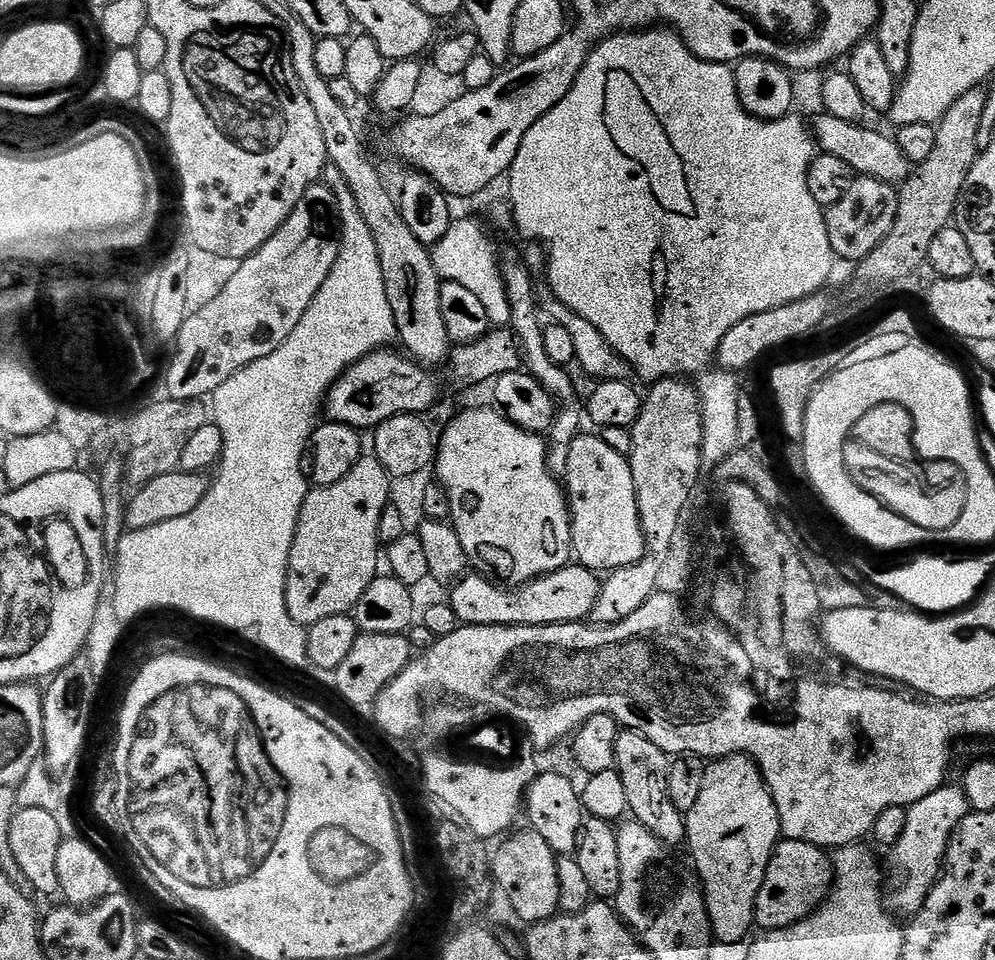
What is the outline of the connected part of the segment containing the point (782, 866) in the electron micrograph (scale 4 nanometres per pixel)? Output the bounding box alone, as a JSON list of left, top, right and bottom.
[755,839,834,930]

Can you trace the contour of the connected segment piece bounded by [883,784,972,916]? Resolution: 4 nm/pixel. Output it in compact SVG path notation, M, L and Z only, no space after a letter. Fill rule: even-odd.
M945 784L908 808L902 837L891 849L891 890L883 891L885 908L898 916L913 916L921 909L929 891L943 873L945 854L957 826L968 816L971 806L961 785Z

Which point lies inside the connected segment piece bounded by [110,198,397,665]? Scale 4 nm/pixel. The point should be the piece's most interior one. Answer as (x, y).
(228, 559)

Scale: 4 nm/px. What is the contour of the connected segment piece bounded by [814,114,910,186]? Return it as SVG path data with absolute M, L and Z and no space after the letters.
M820 114L816 124L814 120L814 139L823 155L842 158L842 162L846 162L846 166L850 166L856 176L869 176L893 186L907 180L910 165L906 154L902 154L898 142L889 133L887 136L876 128L864 127L863 123L855 124L842 118Z

